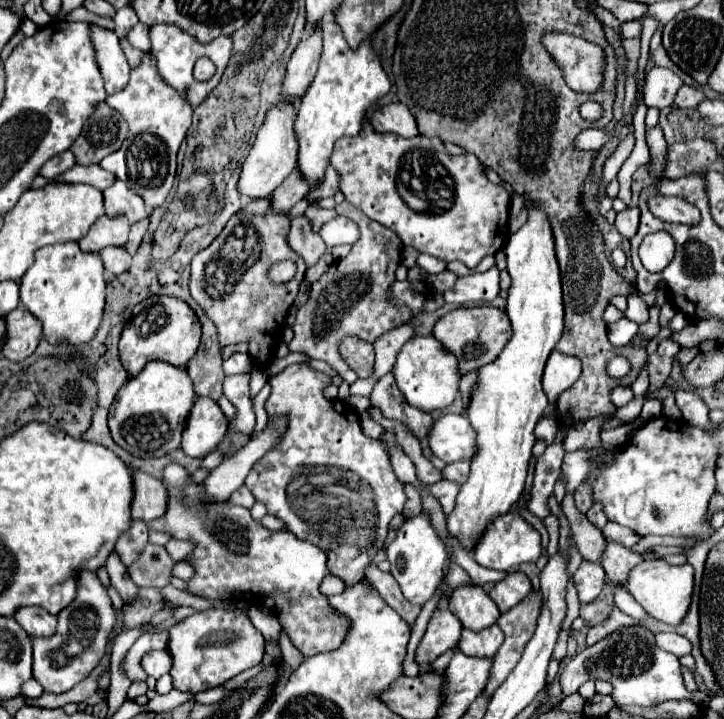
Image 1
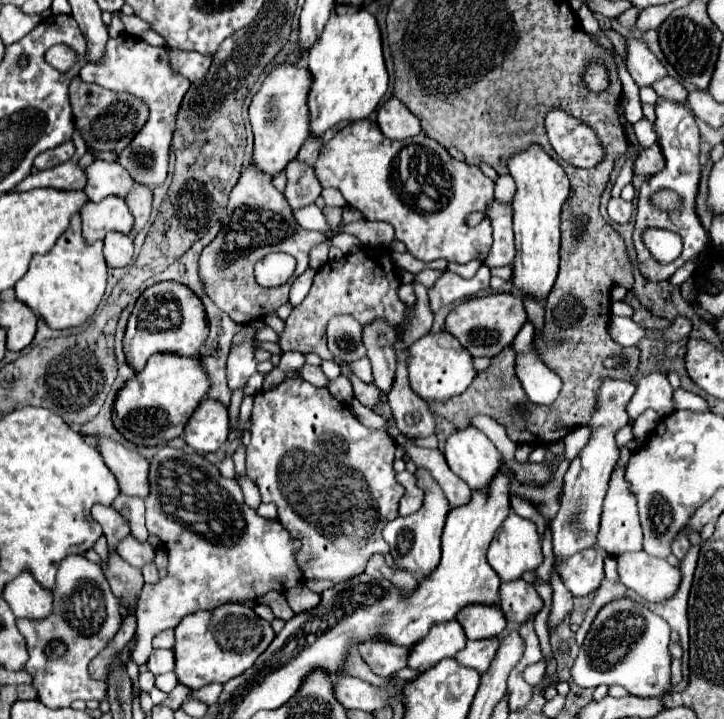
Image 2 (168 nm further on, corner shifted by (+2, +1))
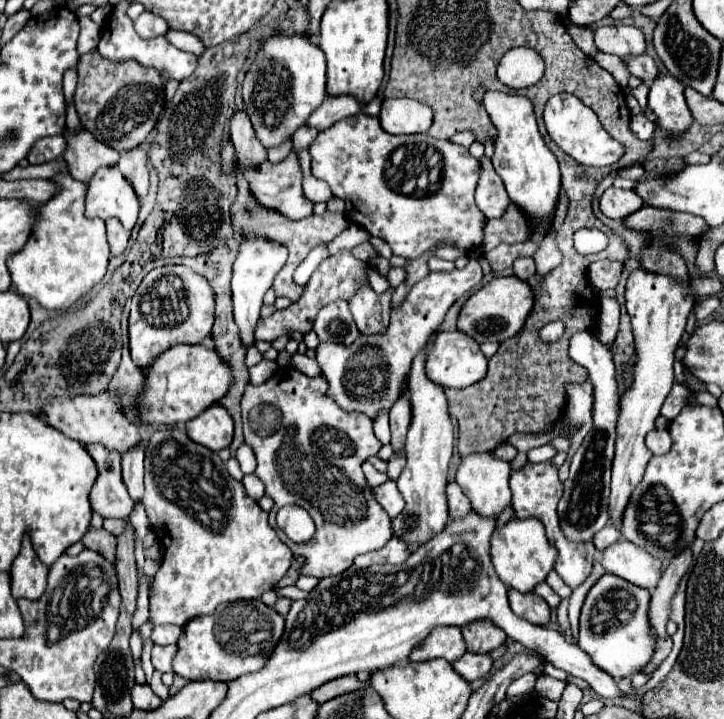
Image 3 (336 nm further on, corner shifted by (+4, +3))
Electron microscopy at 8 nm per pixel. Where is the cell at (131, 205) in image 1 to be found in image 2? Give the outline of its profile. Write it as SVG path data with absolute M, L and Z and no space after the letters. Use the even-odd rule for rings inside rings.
M94 160L94 164L90 164L84 172L88 178L84 192L92 202L100 202L108 194L124 198L132 188L130 174L118 162Z

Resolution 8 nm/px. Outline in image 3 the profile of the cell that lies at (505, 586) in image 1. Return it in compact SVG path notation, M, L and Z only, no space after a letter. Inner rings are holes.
M508 588L508 600L510 600L510 608L516 616L520 616L532 624L538 624L538 626L548 624L550 606L540 596L536 596L534 592L522 594L518 590Z

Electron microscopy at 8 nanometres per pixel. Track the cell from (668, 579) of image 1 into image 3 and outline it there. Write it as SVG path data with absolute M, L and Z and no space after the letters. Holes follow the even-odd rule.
M624 538L604 552L602 566L610 574L616 574L646 590L654 590L662 578L662 562Z

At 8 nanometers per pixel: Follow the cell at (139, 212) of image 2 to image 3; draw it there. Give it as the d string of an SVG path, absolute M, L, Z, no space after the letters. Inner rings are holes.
M138 146L136 150L128 150L120 154L120 166L118 170L124 174L124 178L134 188L138 200L144 200L148 194L148 170L146 170L146 150Z

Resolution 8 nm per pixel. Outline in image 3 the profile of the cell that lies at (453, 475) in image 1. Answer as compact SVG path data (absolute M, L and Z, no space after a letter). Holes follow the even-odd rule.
M448 482L446 488L446 496L448 496L448 510L450 510L450 518L460 518L464 514L470 512L470 500L464 496L464 492L460 490L460 486L456 482Z

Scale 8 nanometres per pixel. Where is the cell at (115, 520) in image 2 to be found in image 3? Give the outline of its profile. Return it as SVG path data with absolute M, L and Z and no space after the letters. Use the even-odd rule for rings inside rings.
M90 446L90 456L96 460L98 478L90 492L90 504L102 518L126 520L134 508L132 498L120 482L120 454L108 452L102 446Z

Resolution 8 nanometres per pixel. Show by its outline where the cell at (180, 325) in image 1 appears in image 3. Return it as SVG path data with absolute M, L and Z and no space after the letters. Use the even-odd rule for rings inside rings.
M162 266L148 272L132 296L128 318L130 354L136 366L146 368L158 354L176 344L200 344L214 324L214 294L208 280L186 266Z

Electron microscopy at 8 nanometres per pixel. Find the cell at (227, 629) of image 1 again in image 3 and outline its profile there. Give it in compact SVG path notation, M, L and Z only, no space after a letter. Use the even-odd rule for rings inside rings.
M262 600L226 602L212 616L194 618L182 628L172 668L186 680L232 682L242 674L258 672L264 666L280 640L282 630L284 618L262 604Z

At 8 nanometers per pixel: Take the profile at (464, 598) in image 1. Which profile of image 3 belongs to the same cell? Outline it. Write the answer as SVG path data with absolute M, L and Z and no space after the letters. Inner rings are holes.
M476 620L468 622L468 626L462 628L464 640L468 644L470 652L492 652L494 648L502 646L506 640L504 630L500 630L496 624L486 622L486 620Z

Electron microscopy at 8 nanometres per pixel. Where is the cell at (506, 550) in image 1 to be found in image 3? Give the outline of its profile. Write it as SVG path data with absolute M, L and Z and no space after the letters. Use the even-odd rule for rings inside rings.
M512 518L508 524L494 530L490 538L490 558L492 558L492 566L496 574L506 586L516 588L520 592L532 592L534 586L542 582L552 570L554 560L556 560L556 548L548 544L544 526L540 520Z

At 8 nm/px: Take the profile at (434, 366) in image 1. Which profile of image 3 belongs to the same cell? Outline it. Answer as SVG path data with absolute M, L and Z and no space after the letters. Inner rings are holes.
M458 330L438 332L434 336L432 350L426 352L426 376L444 388L466 388L466 386L482 380L486 374L486 364L488 364L488 360L480 352L478 342Z

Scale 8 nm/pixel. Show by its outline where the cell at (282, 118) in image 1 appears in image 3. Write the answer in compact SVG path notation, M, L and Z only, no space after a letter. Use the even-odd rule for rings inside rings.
M272 36L258 52L256 62L244 78L244 106L258 140L264 148L280 146L306 124L310 114L324 100L324 54L302 36Z

